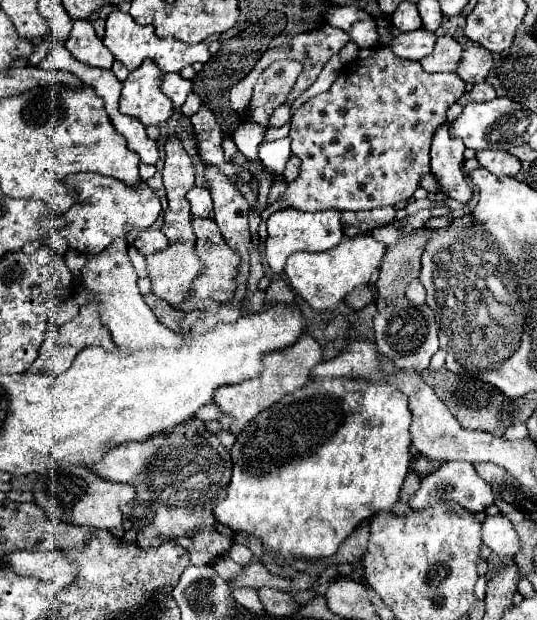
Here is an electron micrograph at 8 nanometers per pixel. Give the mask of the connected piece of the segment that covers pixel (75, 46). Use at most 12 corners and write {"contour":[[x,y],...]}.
{"contour":[[73,21],[65,49],[81,63],[111,69],[115,57],[89,21]]}

